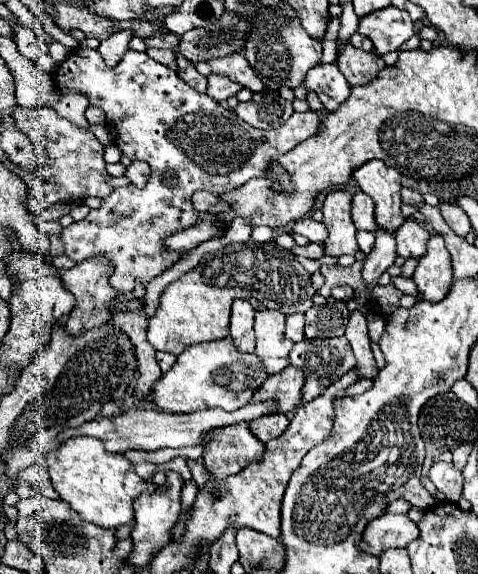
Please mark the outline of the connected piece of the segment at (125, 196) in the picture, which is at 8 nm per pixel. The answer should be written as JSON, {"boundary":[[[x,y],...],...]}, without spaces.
{"boundary":[[[77,48],[71,50],[67,60],[53,70],[51,80],[55,82],[55,86],[59,86],[59,90],[75,90],[79,94],[85,94],[89,98],[89,106],[97,106],[105,112],[109,122],[107,126],[119,150],[131,160],[145,160],[151,166],[151,180],[147,182],[145,188],[139,189],[132,184],[114,188],[113,192],[103,200],[103,206],[99,210],[91,210],[85,220],[73,222],[61,232],[65,254],[71,260],[83,262],[87,258],[97,258],[97,256],[107,258],[113,264],[113,274],[109,276],[109,282],[117,292],[123,294],[133,292],[135,282],[149,284],[155,276],[163,274],[185,256],[171,250],[167,252],[165,238],[169,238],[175,232],[191,228],[199,220],[199,212],[193,208],[191,202],[191,196],[197,190],[205,190],[211,194],[227,194],[243,186],[251,178],[273,174],[275,178],[273,190],[279,194],[291,194],[291,174],[287,174],[287,170],[283,170],[283,166],[279,166],[275,160],[279,154],[285,154],[293,150],[297,144],[301,144],[303,140],[319,134],[321,128],[321,118],[315,110],[293,112],[289,122],[285,122],[277,130],[259,130],[247,126],[247,122],[243,120],[239,124],[239,116],[233,110],[225,108],[223,112],[223,106],[219,102],[215,102],[207,94],[199,94],[197,90],[191,90],[191,86],[187,86],[177,76],[175,70],[155,62],[145,52],[129,50],[115,68],[109,68],[97,50]]]}

